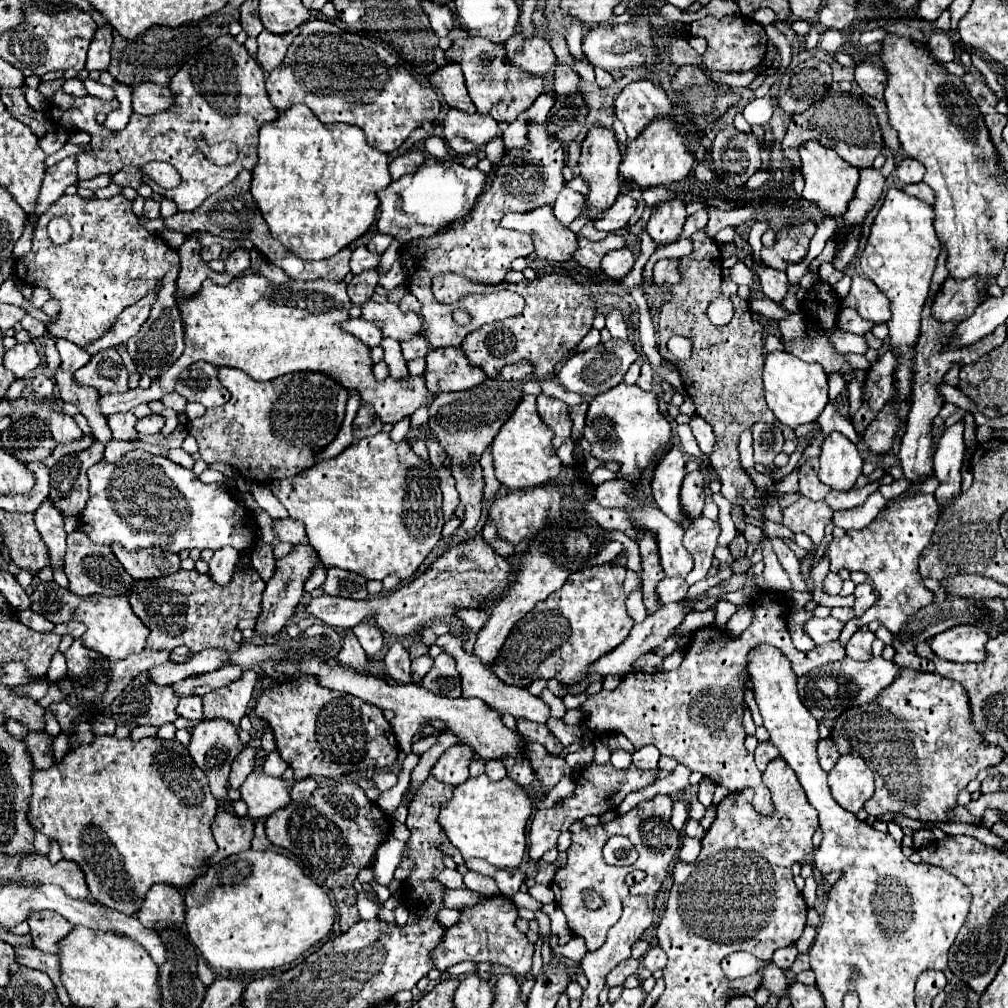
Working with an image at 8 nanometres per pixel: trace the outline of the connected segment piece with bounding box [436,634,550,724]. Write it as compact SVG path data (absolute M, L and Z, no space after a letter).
M444 634L436 640L438 646L444 646L444 650L448 654L452 654L456 658L456 666L460 672L460 680L462 680L462 698L480 698L486 706L492 706L492 710L496 710L498 714L512 714L514 718L526 718L532 722L540 722L546 724L548 716L550 716L550 708L548 704L544 704L540 698L532 696L526 688L518 688L518 686L506 686L504 682L500 682L476 656L466 654L460 646L462 646L462 638L454 636L454 634Z

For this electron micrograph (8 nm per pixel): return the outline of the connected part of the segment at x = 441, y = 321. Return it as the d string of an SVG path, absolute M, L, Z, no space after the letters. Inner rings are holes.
M530 124L526 138L528 138L526 146L504 152L502 160L498 162L498 170L490 188L478 198L472 210L472 216L464 226L450 228L442 234L436 234L426 240L418 240L400 250L400 260L402 260L402 266L406 268L406 286L422 302L420 316L424 320L424 330L428 334L426 338L432 344L432 348L460 346L462 340L466 338L466 334L456 334L456 322L452 318L454 310L448 310L448 306L438 304L434 300L430 290L432 276L442 272L456 272L474 282L500 284L506 272L512 270L512 262L516 258L528 258L534 252L532 234L504 230L500 228L500 218L508 212L528 212L540 206L554 206L556 194L564 188L562 168L566 160L564 160L562 144L556 142L548 134L546 126L542 124ZM500 244L516 244L516 248L500 246Z

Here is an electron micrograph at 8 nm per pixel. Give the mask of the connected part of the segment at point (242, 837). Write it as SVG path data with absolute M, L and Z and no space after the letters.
M222 808L218 810L212 832L218 844L218 852L210 858L210 864L216 864L224 860L226 856L232 856L236 852L244 852L250 848L254 838L254 820L252 818L240 818L232 810Z

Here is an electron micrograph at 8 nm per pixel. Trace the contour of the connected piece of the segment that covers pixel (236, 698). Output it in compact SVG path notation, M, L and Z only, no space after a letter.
M244 670L236 682L230 682L224 688L212 690L202 696L204 700L204 718L224 718L230 720L240 734L242 744L250 742L250 734L240 730L240 718L248 710L248 702L252 698L252 690L256 686L256 672Z

